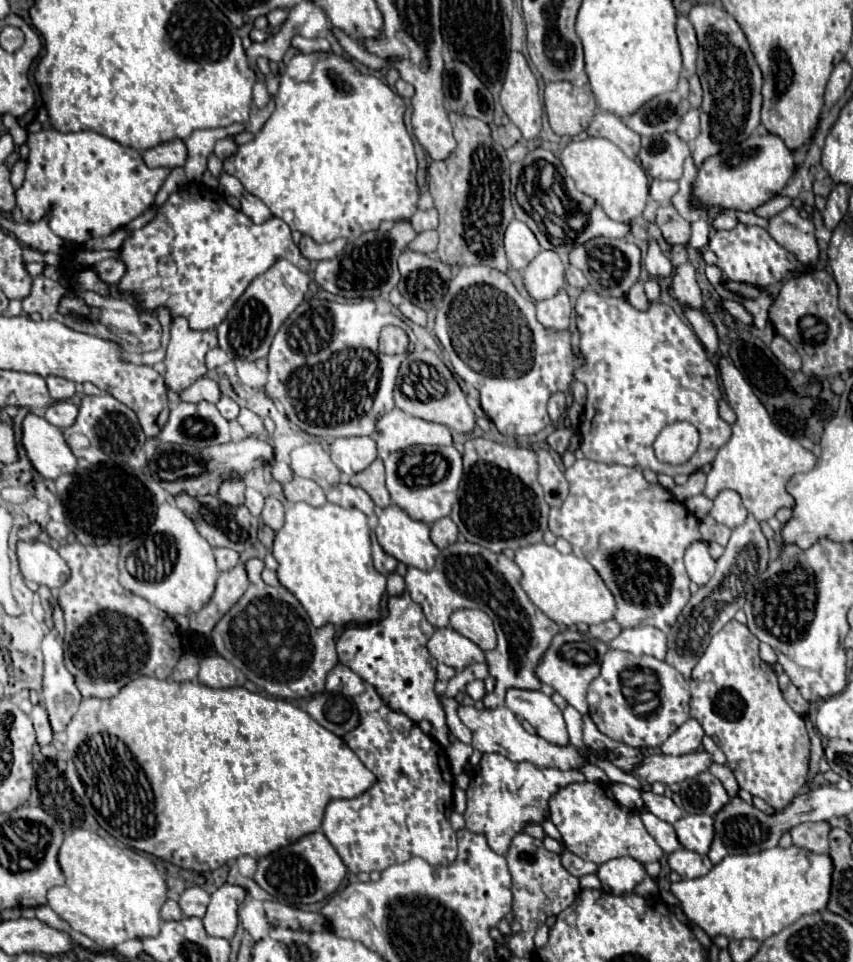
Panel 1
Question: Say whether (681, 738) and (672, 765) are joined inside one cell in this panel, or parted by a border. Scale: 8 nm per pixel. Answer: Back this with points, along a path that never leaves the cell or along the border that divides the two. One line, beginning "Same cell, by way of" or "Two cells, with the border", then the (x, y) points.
Two cells, with the border (658, 751), (666, 755), (682, 756), (685, 754), (691, 754), (691, 752), (696, 752), (699, 749)

